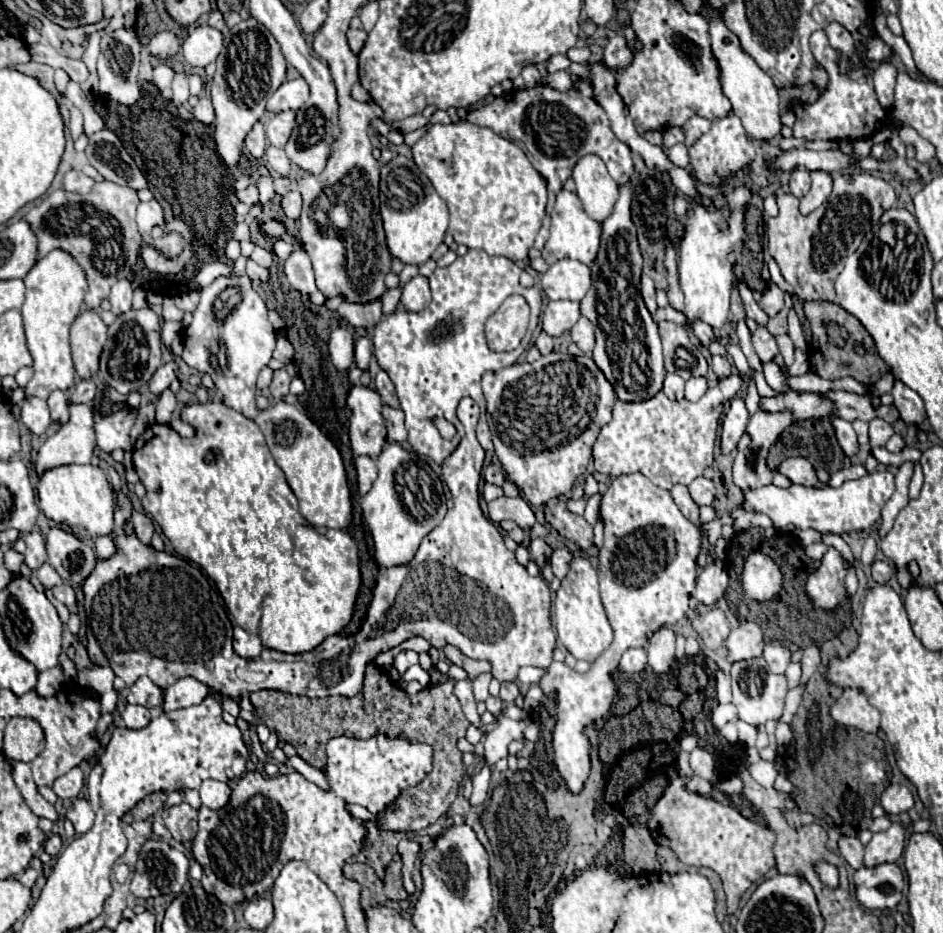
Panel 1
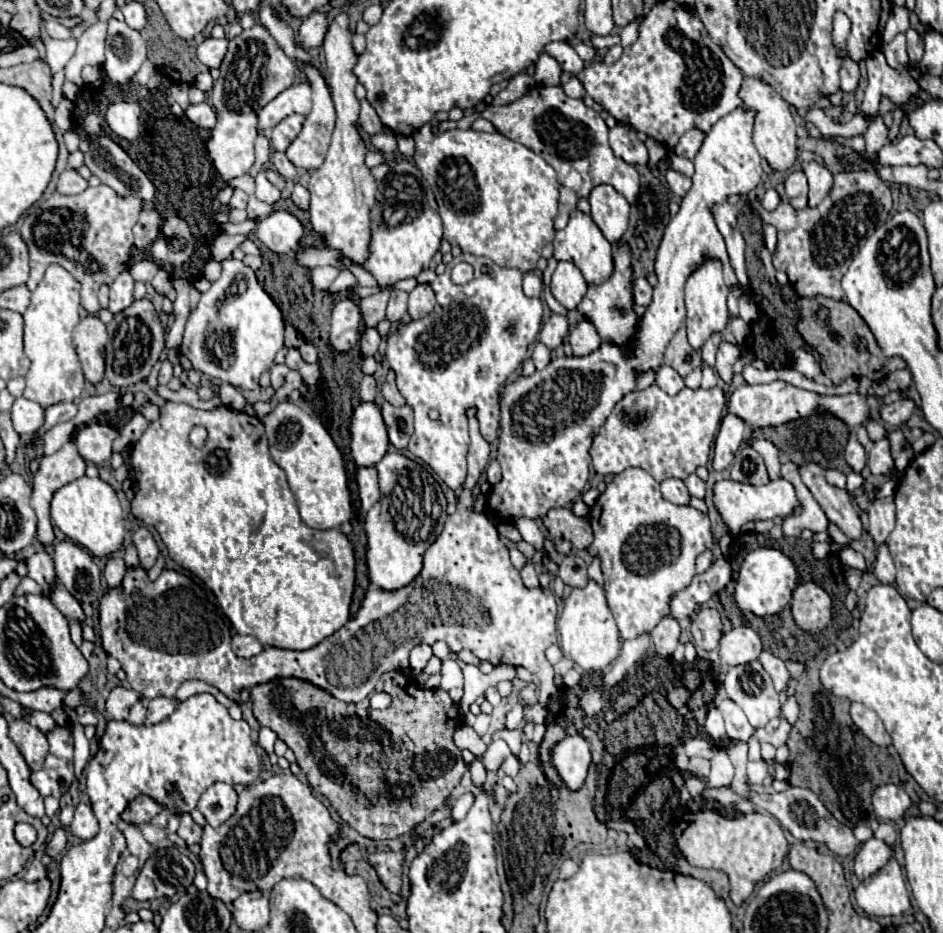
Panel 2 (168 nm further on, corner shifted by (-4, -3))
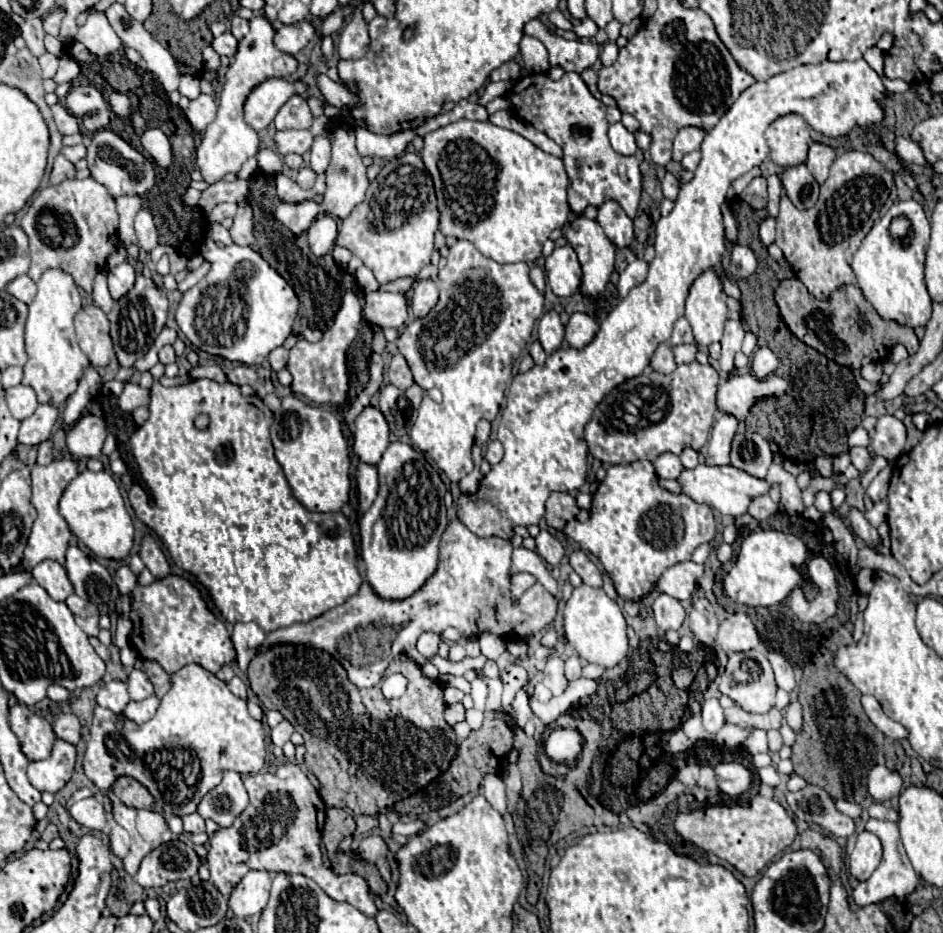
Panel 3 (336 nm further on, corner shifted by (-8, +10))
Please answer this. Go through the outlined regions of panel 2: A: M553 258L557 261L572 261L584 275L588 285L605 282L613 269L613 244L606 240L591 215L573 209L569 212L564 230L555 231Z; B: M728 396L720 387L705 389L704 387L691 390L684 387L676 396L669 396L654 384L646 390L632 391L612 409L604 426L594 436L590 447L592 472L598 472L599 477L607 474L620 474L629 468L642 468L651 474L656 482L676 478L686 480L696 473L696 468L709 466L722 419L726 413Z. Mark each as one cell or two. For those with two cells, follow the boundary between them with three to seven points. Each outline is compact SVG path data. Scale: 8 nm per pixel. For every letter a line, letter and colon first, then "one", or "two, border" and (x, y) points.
A: one
B: one

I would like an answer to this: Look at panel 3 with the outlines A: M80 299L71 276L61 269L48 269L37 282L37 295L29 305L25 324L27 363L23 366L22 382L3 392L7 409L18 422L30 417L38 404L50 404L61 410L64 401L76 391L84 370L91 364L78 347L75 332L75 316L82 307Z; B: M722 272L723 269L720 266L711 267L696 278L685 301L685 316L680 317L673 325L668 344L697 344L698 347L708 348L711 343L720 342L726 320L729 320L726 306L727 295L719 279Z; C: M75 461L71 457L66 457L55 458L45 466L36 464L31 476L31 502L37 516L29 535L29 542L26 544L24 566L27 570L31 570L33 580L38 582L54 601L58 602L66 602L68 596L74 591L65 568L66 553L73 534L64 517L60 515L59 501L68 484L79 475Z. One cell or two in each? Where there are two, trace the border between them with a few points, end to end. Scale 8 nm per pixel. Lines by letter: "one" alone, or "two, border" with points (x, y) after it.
A: two, border (20, 384), (29, 386), (34, 391), (39, 403)
B: two, border (685, 315), (691, 329), (695, 343)
C: two, border (64, 566), (56, 560), (47, 559), (38, 562), (30, 569)

